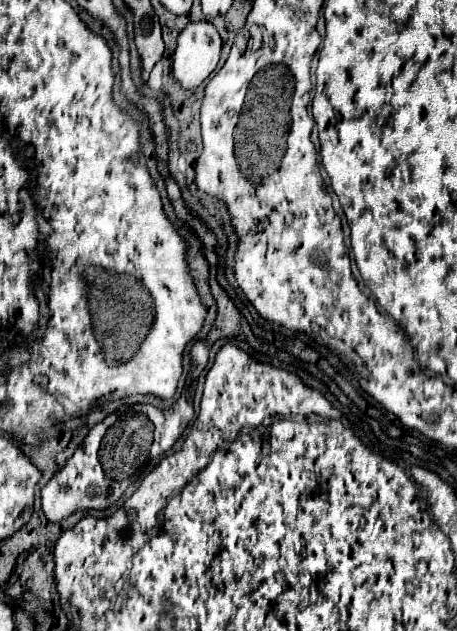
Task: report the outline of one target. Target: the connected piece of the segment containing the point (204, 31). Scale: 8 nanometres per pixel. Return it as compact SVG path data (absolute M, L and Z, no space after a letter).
M189 23L177 41L173 53L173 77L181 89L199 87L217 67L221 55L221 37L217 29L207 23Z

